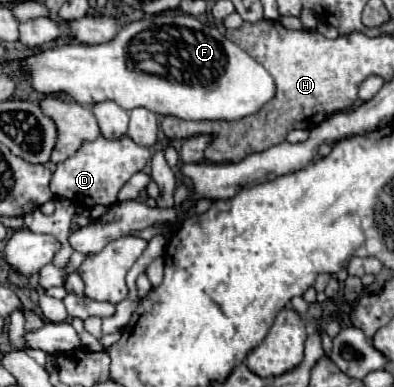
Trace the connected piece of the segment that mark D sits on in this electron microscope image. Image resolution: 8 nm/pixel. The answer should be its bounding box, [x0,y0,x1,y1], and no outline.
[50,137,150,207]

